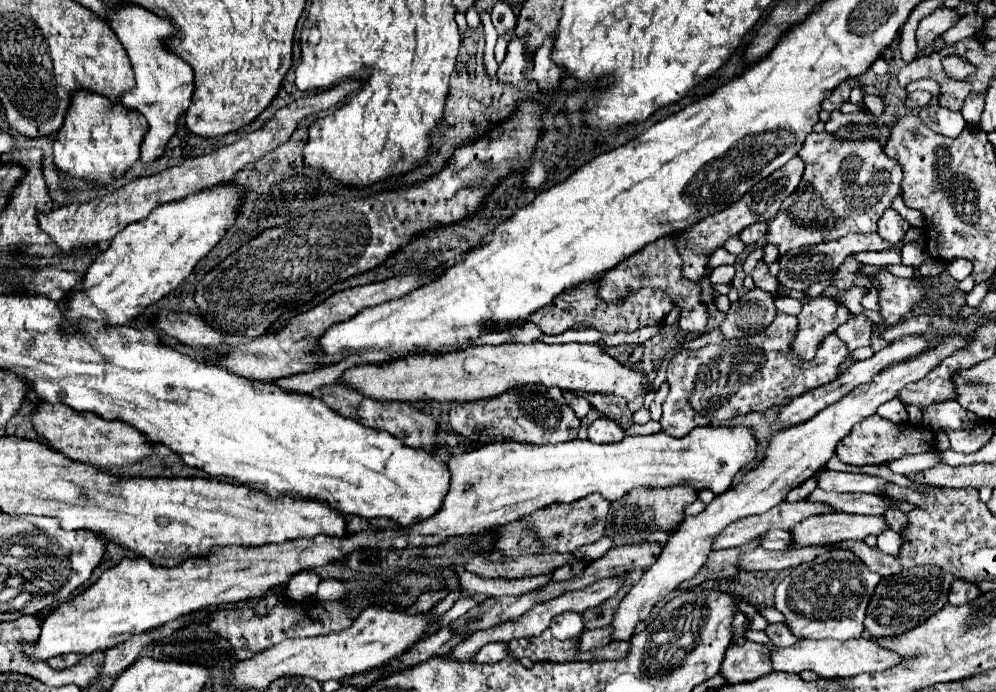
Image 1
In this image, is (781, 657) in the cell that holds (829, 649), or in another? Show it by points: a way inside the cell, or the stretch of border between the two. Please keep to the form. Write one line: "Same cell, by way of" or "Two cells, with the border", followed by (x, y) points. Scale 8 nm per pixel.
Same cell, by way of (805, 655)

